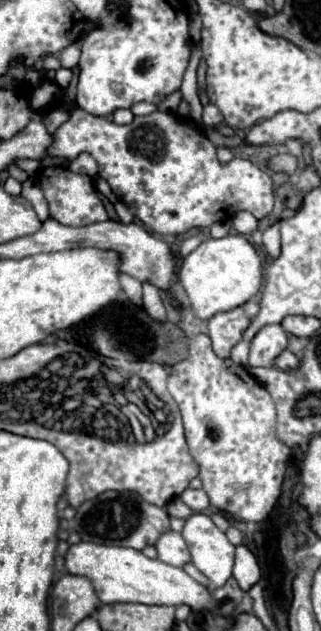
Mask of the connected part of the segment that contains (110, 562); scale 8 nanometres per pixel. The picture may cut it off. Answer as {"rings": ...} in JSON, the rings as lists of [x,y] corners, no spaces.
{"rings":[[[82,541],[66,553],[66,569],[72,575],[92,579],[102,603],[142,603],[142,605],[188,605],[194,612],[203,612],[212,603],[212,595],[204,585],[194,581],[184,569],[148,559],[142,551],[128,547],[108,547]]]}

